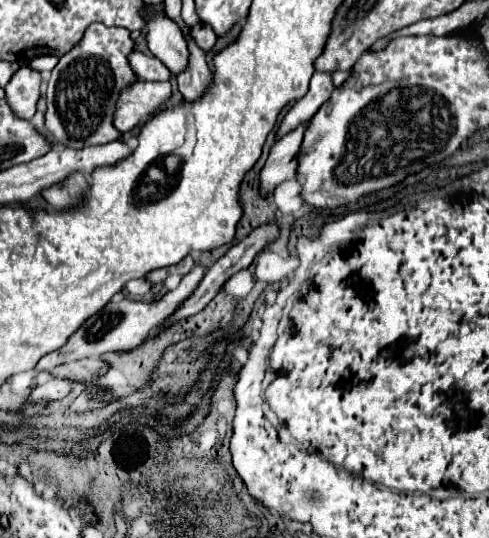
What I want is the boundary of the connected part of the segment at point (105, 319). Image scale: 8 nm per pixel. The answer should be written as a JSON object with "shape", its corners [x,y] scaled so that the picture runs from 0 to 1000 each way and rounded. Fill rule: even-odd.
{"shape":[[[401,493],[380,515],[372,515],[368,530],[356,537],[356,541],[344,541],[327,559],[307,559],[307,563],[286,563],[286,559],[270,559],[270,556],[249,556],[241,563],[221,563],[204,582],[188,586],[184,593],[172,597],[172,604],[139,630],[139,638],[131,638],[131,645],[90,660],[78,675],[78,686],[74,686],[74,701],[65,704],[70,716],[78,716],[78,701],[82,697],[98,697],[98,686],[123,678],[123,675],[143,675],[143,671],[155,671],[155,667],[176,667],[176,664],[209,664],[209,656],[221,656],[221,652],[241,652],[241,649],[266,649],[266,645],[278,645],[299,623],[307,612],[315,612],[319,604],[327,604],[335,593],[344,593],[360,574],[364,567],[389,552],[401,537],[401,530],[413,522],[421,500]]]}

